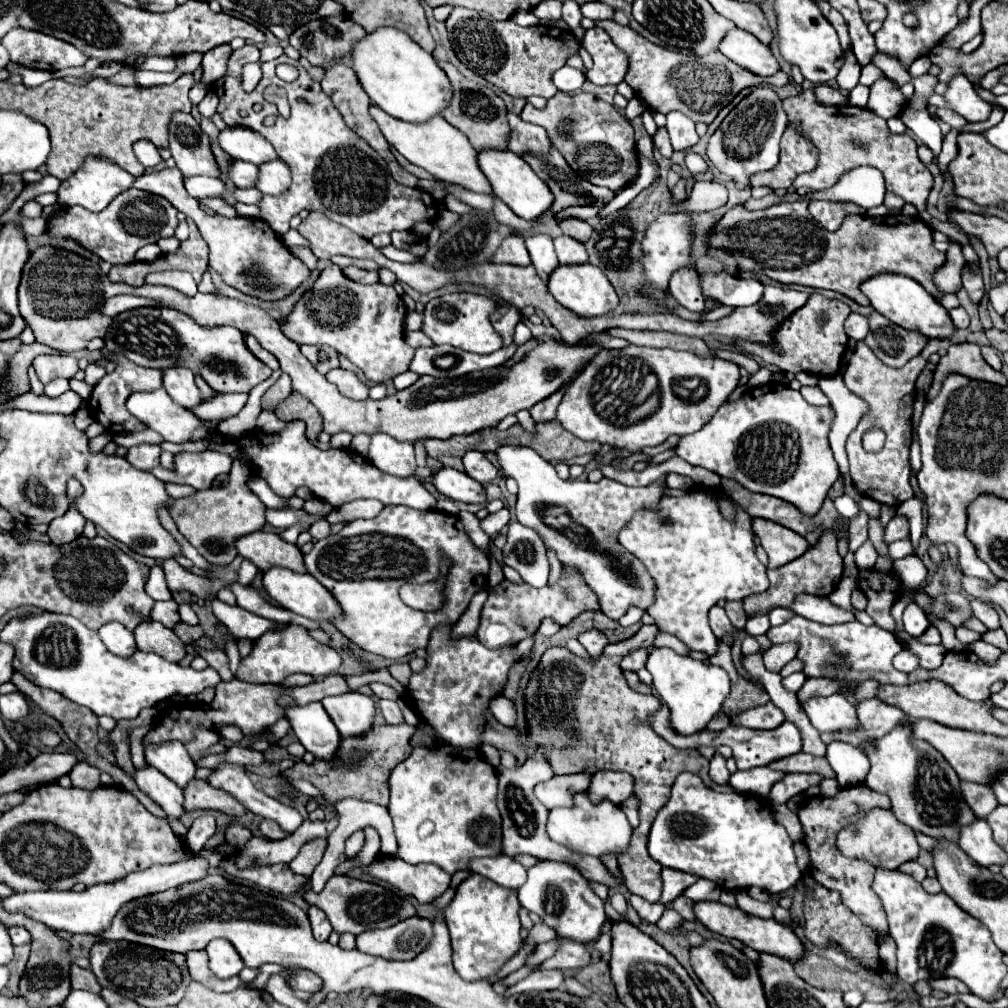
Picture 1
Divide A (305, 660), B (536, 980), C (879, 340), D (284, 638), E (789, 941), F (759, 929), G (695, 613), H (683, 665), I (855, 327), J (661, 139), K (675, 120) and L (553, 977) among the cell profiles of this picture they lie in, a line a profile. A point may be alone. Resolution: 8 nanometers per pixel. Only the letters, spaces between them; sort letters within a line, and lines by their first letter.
A D
B L
C
E F
G
H
I
J
K

